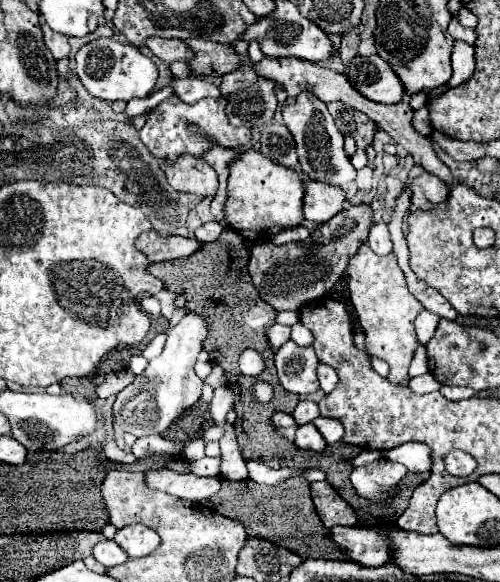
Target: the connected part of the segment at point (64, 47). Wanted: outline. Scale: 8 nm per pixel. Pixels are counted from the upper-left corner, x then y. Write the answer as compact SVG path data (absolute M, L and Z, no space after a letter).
M40 20L40 26L42 26L42 32L44 32L44 44L50 48L52 56L54 56L56 60L66 58L68 52L70 52L68 38L66 38L64 34L58 34L58 32L54 32L52 28L48 28L48 24L44 24L44 20Z

